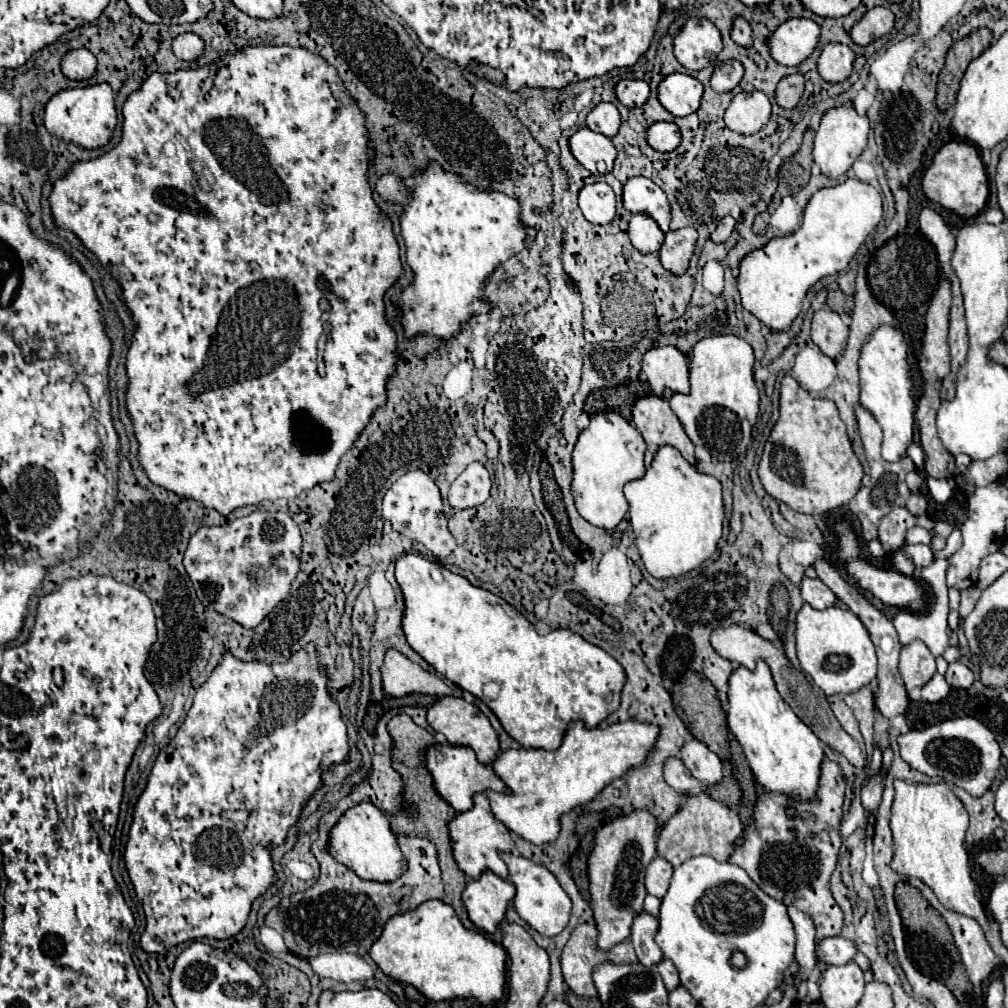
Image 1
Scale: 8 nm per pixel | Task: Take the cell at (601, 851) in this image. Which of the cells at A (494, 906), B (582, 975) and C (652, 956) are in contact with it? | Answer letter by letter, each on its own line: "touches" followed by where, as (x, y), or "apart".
A: apart
B: touches (597, 939)
C: touches (632, 923)

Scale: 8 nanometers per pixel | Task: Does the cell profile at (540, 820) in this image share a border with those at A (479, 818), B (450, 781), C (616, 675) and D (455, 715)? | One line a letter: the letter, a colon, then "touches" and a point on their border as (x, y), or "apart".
A: touches (496, 817)
B: touches (501, 780)
C: touches (562, 736)
D: touches (494, 758)

